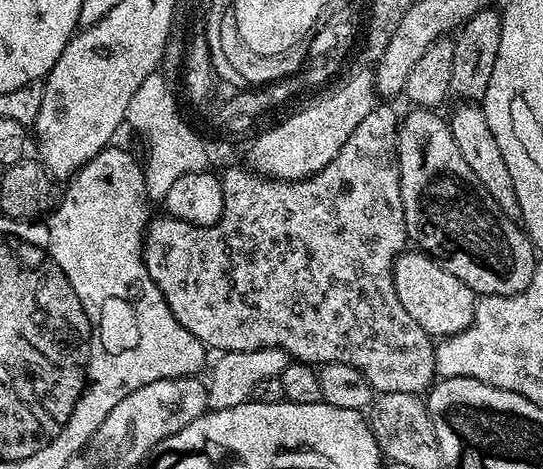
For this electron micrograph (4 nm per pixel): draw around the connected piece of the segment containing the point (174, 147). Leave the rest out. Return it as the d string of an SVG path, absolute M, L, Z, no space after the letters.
M161 74L148 76L143 86L135 90L135 98L131 98L125 115L126 120L132 118L133 124L137 124L137 127L151 129L149 138L152 145L152 159L143 160L145 190L149 194L154 194L153 192L164 194L167 190L171 190L171 186L175 186L175 182L179 182L179 178L183 178L183 172L195 174L195 169L205 164L205 152L202 151L201 144L194 139L189 128L178 120L173 99L170 99L169 92L165 89L168 82L170 81Z

